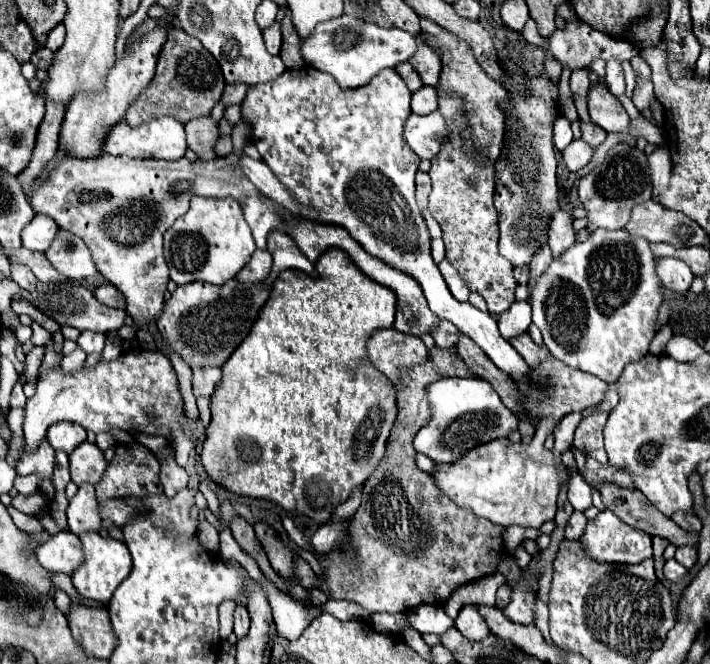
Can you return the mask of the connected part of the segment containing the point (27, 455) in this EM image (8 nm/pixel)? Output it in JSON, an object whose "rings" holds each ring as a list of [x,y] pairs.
{"rings":[[[47,440],[41,442],[41,446],[35,450],[35,452],[27,452],[23,450],[21,454],[21,464],[17,466],[19,468],[19,474],[41,474],[43,476],[43,482],[41,482],[41,492],[47,496],[47,498],[53,498],[53,484],[49,482],[51,474],[53,474],[53,464],[55,464],[55,450],[51,448],[51,444]]]}

